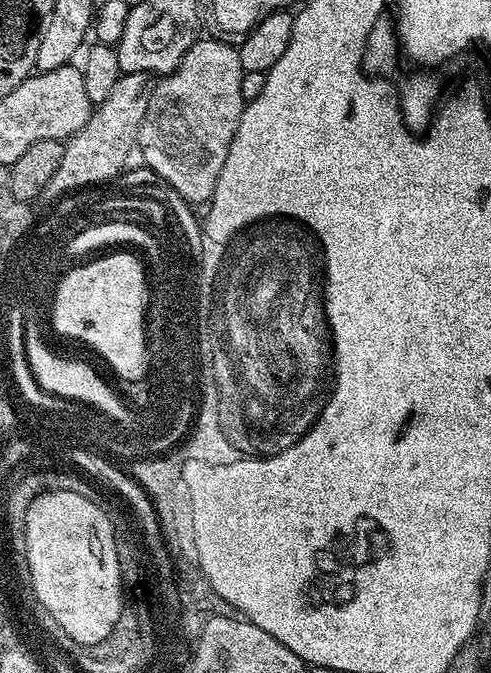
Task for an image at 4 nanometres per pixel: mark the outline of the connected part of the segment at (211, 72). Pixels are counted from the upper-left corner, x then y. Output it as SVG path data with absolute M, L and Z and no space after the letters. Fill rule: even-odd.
M201 38L190 46L190 50L186 50L186 54L182 58L182 62L176 69L159 81L160 85L151 89L148 98L148 109L146 110L146 118L142 118L142 126L140 127L140 139L138 141L138 156L142 159L143 167L149 168L152 172L160 175L161 181L167 187L172 188L179 199L185 200L190 205L201 206L207 205L212 199L214 190L218 186L218 174L222 174L222 166L226 166L226 154L230 154L230 142L234 142L234 134L238 130L238 122L244 113L246 103L246 95L244 96L244 80L246 73L242 70L242 62L240 61L239 51L235 47L232 48L223 39L207 40Z

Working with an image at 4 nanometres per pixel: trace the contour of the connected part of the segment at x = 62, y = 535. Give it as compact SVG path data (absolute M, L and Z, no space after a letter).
M70 492L45 494L29 511L28 556L30 576L36 584L34 594L44 599L46 610L54 613L60 626L68 628L71 636L90 642L105 635L116 619L116 604L126 601L116 592L116 555L112 549L112 532L108 532L108 512L95 504L93 497Z

